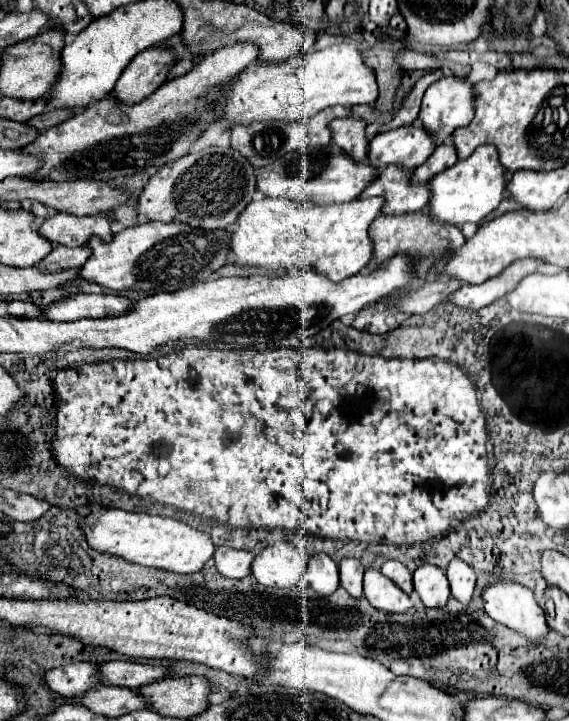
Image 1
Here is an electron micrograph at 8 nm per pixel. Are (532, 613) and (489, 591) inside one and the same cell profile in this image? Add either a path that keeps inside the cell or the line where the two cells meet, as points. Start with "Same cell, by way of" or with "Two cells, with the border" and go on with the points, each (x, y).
Same cell, by way of (510, 604)

